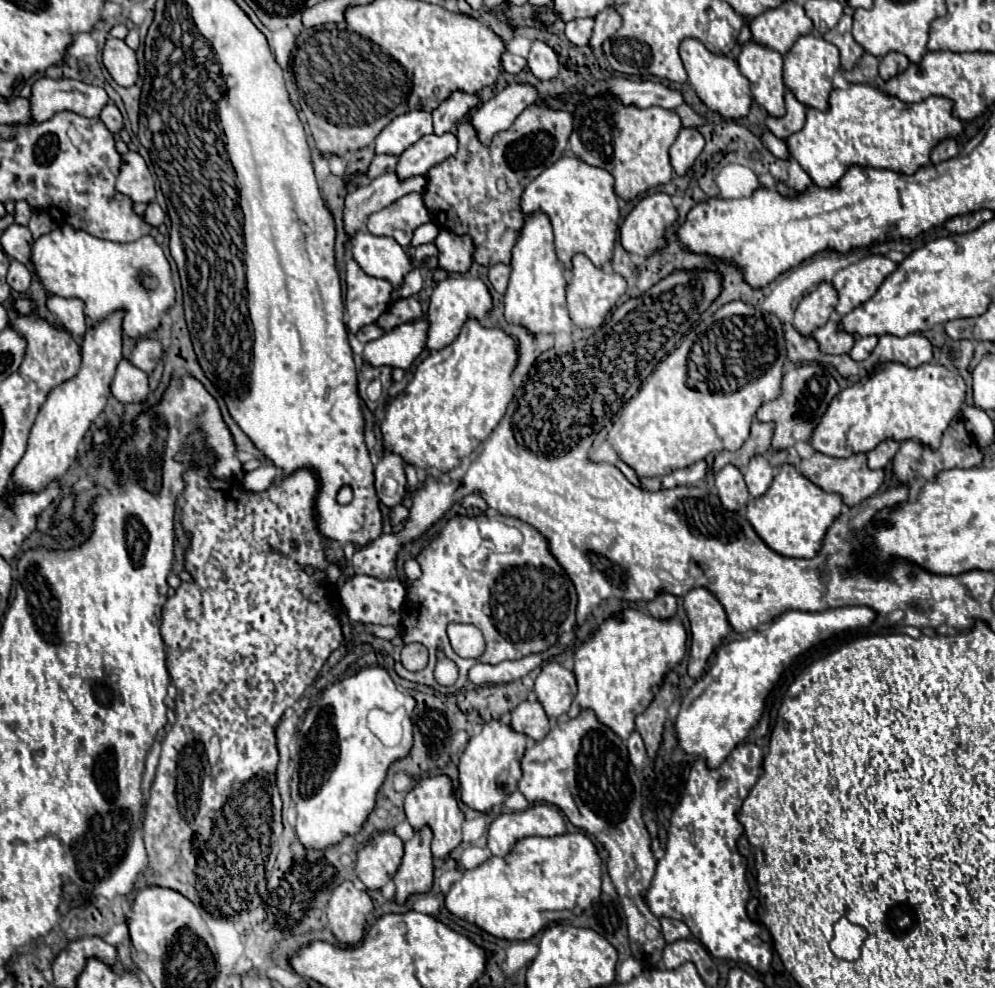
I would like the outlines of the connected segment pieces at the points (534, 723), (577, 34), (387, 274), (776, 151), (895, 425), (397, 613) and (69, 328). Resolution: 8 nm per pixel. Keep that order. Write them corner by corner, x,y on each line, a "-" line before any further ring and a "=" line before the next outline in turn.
523,701
519,707
515,707
511,711
511,729
523,733
525,737
539,741
547,735
549,731
549,719
543,711
543,707
539,705
539,701
=
575,19
575,21
569,21
565,25
565,37
569,39
569,43
577,45
577,47
585,47
591,39
591,33
593,33
593,19
=
359,231
351,239
351,253
367,275
383,277
395,287
401,287
405,275
415,267
409,253
393,237
377,237
=
767,131
763,137
761,137
761,141
763,141
763,145
777,157
777,159
789,159
791,155
789,155
789,151
787,151
787,145
785,145
785,141
781,141
781,139
777,139
771,131
=
885,363
885,369
877,371
865,383
855,383
835,395
811,437
811,445
831,457
869,453
883,439
895,439
897,443
911,439
937,449
943,431
965,405
965,391
967,385
961,375
939,363
927,363
917,369
901,363
=
353,575
349,581
345,581
341,589
341,601
349,613
351,621
359,623
375,623
375,625
401,625
403,617
403,599
407,597
405,583
399,579
389,579
389,581
379,581
369,575
=
51,297
47,299
47,309
57,317
63,329
73,337
83,337
87,323
83,315
83,301
81,299
65,299
65,297

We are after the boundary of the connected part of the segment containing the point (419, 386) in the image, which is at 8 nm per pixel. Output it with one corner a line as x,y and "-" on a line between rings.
469,319
451,345
419,363
405,391
389,403
381,421
383,447
421,469
435,467
443,473
455,469
503,419
515,391
511,383
515,363
517,341
513,337

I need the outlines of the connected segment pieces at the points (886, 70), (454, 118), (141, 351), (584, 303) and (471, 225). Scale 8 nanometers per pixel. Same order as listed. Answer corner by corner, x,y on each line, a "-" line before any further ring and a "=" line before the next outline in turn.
893,51
893,53
889,53
889,55
885,55
881,59
879,77
881,77
881,81
889,81
891,77
903,73
907,67
909,67
909,59
903,53
895,53
=
455,91
451,99
443,101
435,111
433,111
433,133
443,135
453,129
457,121
461,121
469,109
473,109
479,103
477,95
469,95
463,91
=
139,339
133,353
131,353
131,363
145,371
147,375
153,373
157,367
159,359
163,357
163,345
157,339
=
585,255
573,257
573,269
569,273
569,287
567,287
567,309
571,315
571,321
579,329
599,329
607,317
607,313
615,307
619,297
625,293
627,283
621,275
609,273
605,269
595,267
=
531,105
521,111
509,129
497,133
491,145
485,147
475,137
473,125
463,119
455,133
459,139
459,151
431,167
427,173
423,201
433,223
457,235
471,235
475,243
473,259
479,265
511,265
511,247
515,247
515,239
519,239
519,231
523,229
519,197
527,183
567,151
571,131
571,113
545,105

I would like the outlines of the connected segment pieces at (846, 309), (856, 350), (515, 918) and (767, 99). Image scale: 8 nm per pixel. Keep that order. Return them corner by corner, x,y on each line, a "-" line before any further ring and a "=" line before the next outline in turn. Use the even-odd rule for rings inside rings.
863,257
861,261
837,271
831,285
839,295
839,303
835,307
839,317
851,313
857,305
871,299
883,279
895,269
897,265
885,257
=
875,335
857,337
857,341
855,341
853,349
849,351
849,355
851,355
851,359
855,359
855,361
865,361
865,359
871,355
871,351
875,349
875,345
877,345
877,337
875,337
=
587,835
525,837
507,857
491,857
483,865
463,871
463,877
447,893
445,905
453,915
475,923
495,937
523,941
531,939
551,921
581,915
599,899
601,877
601,857
-
585,885
588,890
584,890
=
749,41
737,59
739,71
751,81
755,103
771,117
783,117
783,59
777,51

